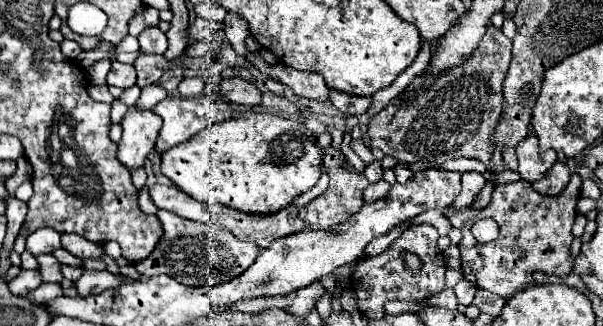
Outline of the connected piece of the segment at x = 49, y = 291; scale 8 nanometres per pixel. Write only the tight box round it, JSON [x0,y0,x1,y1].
[23,283,63,303]

